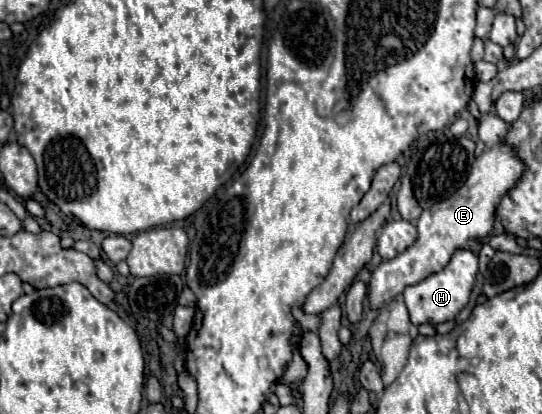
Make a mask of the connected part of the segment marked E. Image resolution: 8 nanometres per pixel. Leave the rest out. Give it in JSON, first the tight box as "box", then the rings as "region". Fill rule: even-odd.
{"box":[368,143,524,309],"region":[[[500,143],[496,149],[486,149],[474,163],[474,169],[470,173],[470,177],[466,179],[466,183],[446,201],[440,201],[440,203],[434,203],[430,209],[424,209],[416,227],[418,227],[418,239],[412,247],[408,247],[406,251],[402,251],[400,255],[396,255],[394,259],[386,259],[382,261],[374,271],[372,271],[372,279],[370,279],[370,285],[368,285],[368,305],[370,309],[380,309],[384,305],[384,295],[386,295],[386,303],[390,303],[396,295],[400,295],[408,285],[416,285],[420,281],[424,281],[428,275],[436,273],[436,271],[442,271],[450,259],[450,255],[456,251],[456,249],[462,249],[466,247],[466,241],[468,239],[484,239],[492,225],[494,225],[494,209],[500,201],[500,197],[510,191],[514,187],[514,183],[520,179],[524,171],[524,165],[522,161],[516,157],[514,149]]]}

